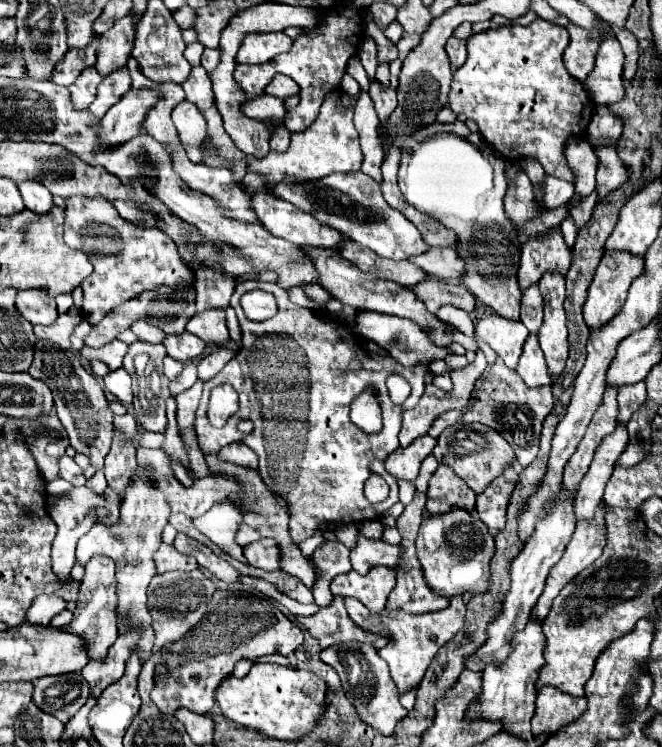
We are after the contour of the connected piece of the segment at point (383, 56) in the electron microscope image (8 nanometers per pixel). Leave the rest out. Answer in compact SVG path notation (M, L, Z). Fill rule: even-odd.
M367 22L365 24L365 34L371 36L375 40L375 44L377 44L377 62L379 64L389 64L391 60L397 58L397 46L385 38L383 30L379 30L377 24Z

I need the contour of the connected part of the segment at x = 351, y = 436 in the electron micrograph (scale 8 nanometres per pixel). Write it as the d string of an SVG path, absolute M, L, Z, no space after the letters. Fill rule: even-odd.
M235 304L235 312L243 330L243 342L237 356L233 356L233 360L229 360L229 364L203 386L203 396L201 396L201 402L197 408L197 420L195 420L201 452L209 456L219 452L223 446L231 442L241 442L249 446L259 456L259 474L263 482L273 494L283 498L283 502L287 504L289 534L295 546L311 538L321 524L353 524L353 522L365 522L365 520L383 516L383 512L389 510L399 500L397 482L383 468L383 460L391 452L395 452L395 448L399 448L397 434L401 430L401 414L403 410L413 408L419 402L425 388L423 376L427 368L425 366L405 368L405 366L399 366L399 362L389 356L379 358L369 350L365 350L363 344L359 344L343 324L335 320L319 318L319 314L305 308L289 308L281 312L281 306L279 306L279 312L265 322L249 320L239 304ZM391 374L401 374L411 384L411 396L403 404L393 404L387 394L385 380ZM219 384L231 384L237 390L239 410L231 414L231 418L223 428L217 430L207 420L207 402L209 402L209 392ZM367 386L373 386L379 392L379 402L383 408L383 430L379 434L363 432L349 418L351 400L359 396ZM241 420L251 420L255 424L255 430L251 434L241 434L237 430L237 424ZM371 472L377 472L391 488L381 508L369 504L367 498L363 496L363 486Z

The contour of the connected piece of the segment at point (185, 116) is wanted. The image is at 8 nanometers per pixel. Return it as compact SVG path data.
M179 102L173 108L173 122L179 132L179 140L187 150L187 156L193 164L201 164L201 140L205 138L207 122L193 102Z

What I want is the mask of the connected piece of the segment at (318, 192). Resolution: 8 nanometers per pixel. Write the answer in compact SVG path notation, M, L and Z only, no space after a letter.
M363 172L351 174L331 174L317 182L307 184L279 184L273 186L273 194L291 202L305 212L311 212L319 222L339 230L345 238L353 238L357 244L371 248L377 256L391 260L409 260L427 252L427 244L423 242L419 230L399 212L393 210L383 194L379 184Z

